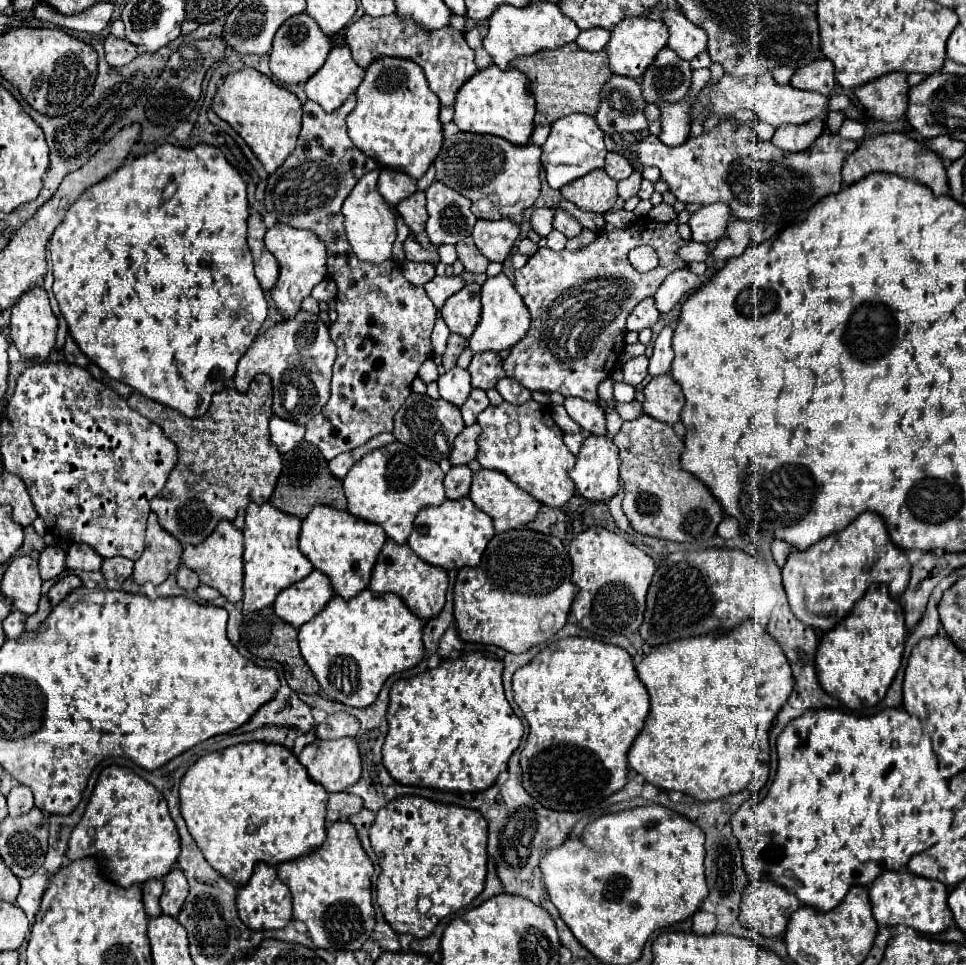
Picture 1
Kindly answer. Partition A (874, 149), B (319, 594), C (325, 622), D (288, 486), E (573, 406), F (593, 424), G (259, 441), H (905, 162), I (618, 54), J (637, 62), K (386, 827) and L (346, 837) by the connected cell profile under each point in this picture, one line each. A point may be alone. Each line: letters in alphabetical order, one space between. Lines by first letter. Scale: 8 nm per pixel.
A H
B
C
D
E F
G
I J
K
L

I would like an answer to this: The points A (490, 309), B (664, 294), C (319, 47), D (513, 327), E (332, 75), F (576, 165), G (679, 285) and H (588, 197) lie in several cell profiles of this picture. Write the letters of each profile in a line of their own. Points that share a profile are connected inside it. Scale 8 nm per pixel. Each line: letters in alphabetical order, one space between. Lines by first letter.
A D
B G
C
E
F
H

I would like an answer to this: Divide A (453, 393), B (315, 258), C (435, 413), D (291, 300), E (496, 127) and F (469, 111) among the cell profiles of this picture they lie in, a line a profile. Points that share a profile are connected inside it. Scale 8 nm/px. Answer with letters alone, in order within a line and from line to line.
A
B D
C
E F

